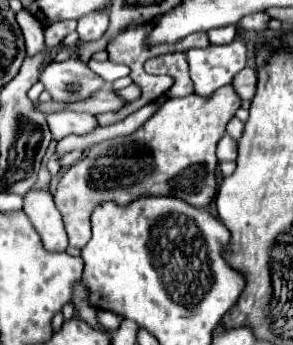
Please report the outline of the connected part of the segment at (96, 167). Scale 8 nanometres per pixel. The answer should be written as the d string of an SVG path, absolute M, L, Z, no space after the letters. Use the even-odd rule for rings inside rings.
M231 85L217 89L211 97L195 97L193 93L181 99L167 99L135 133L91 147L91 155L85 155L67 169L53 195L65 221L69 245L79 249L87 245L91 239L89 217L99 201L127 205L153 195L177 197L193 207L207 207L217 193L215 147L239 107L241 101Z

